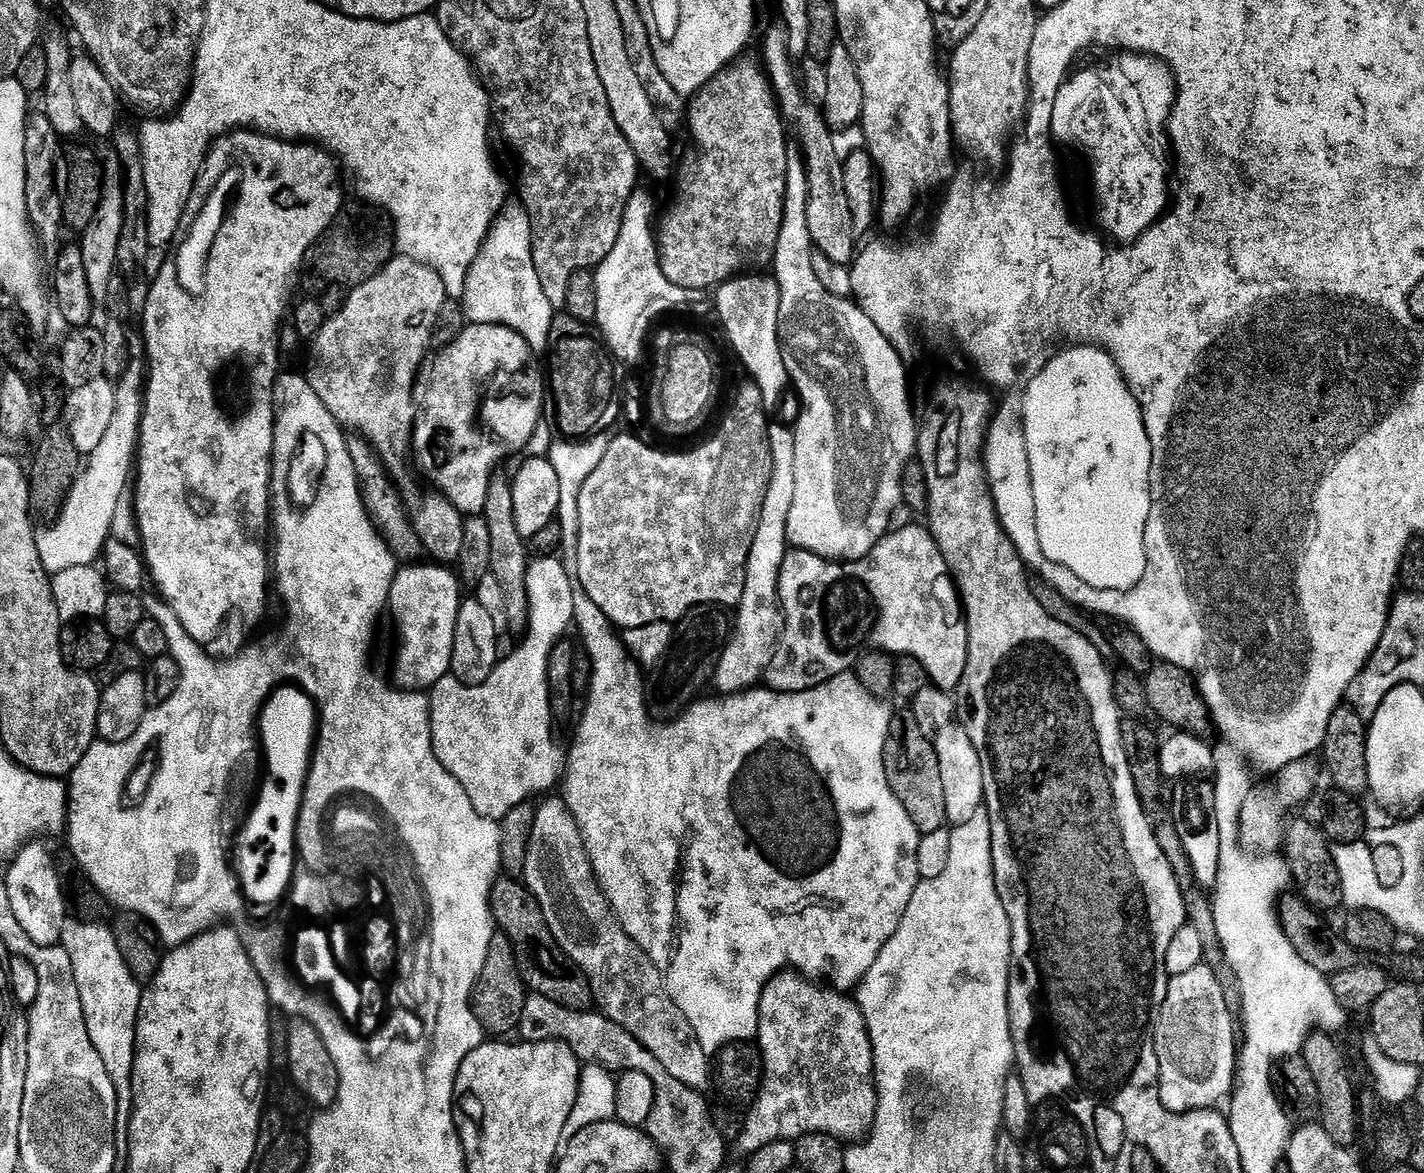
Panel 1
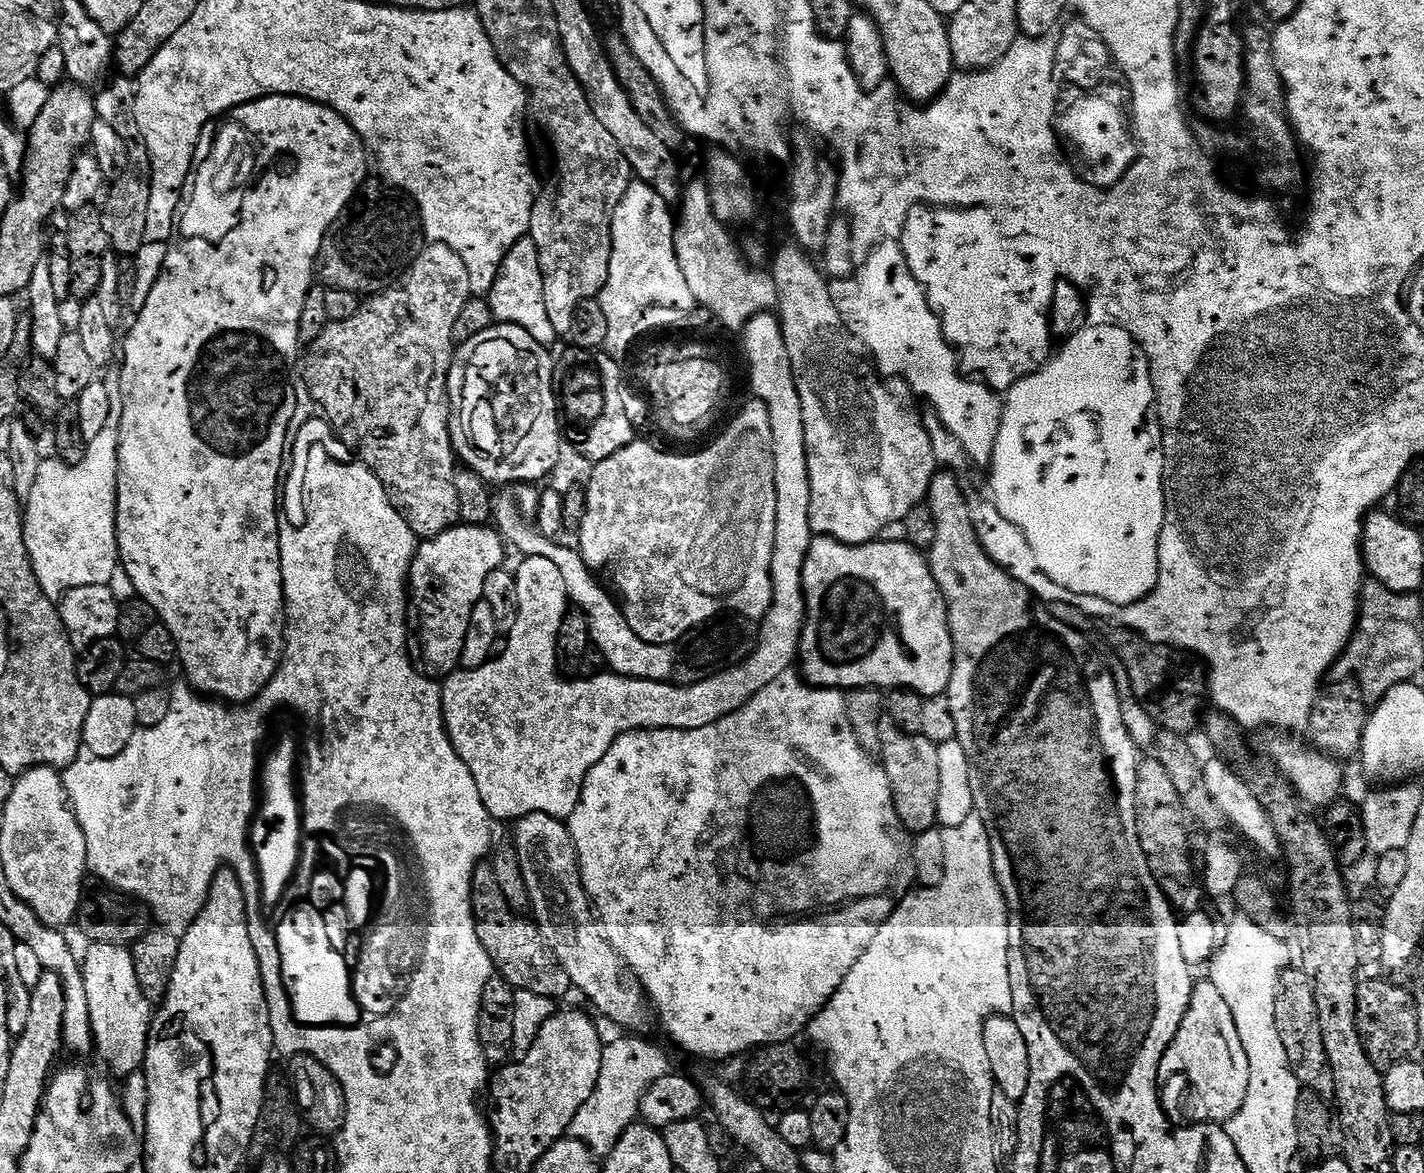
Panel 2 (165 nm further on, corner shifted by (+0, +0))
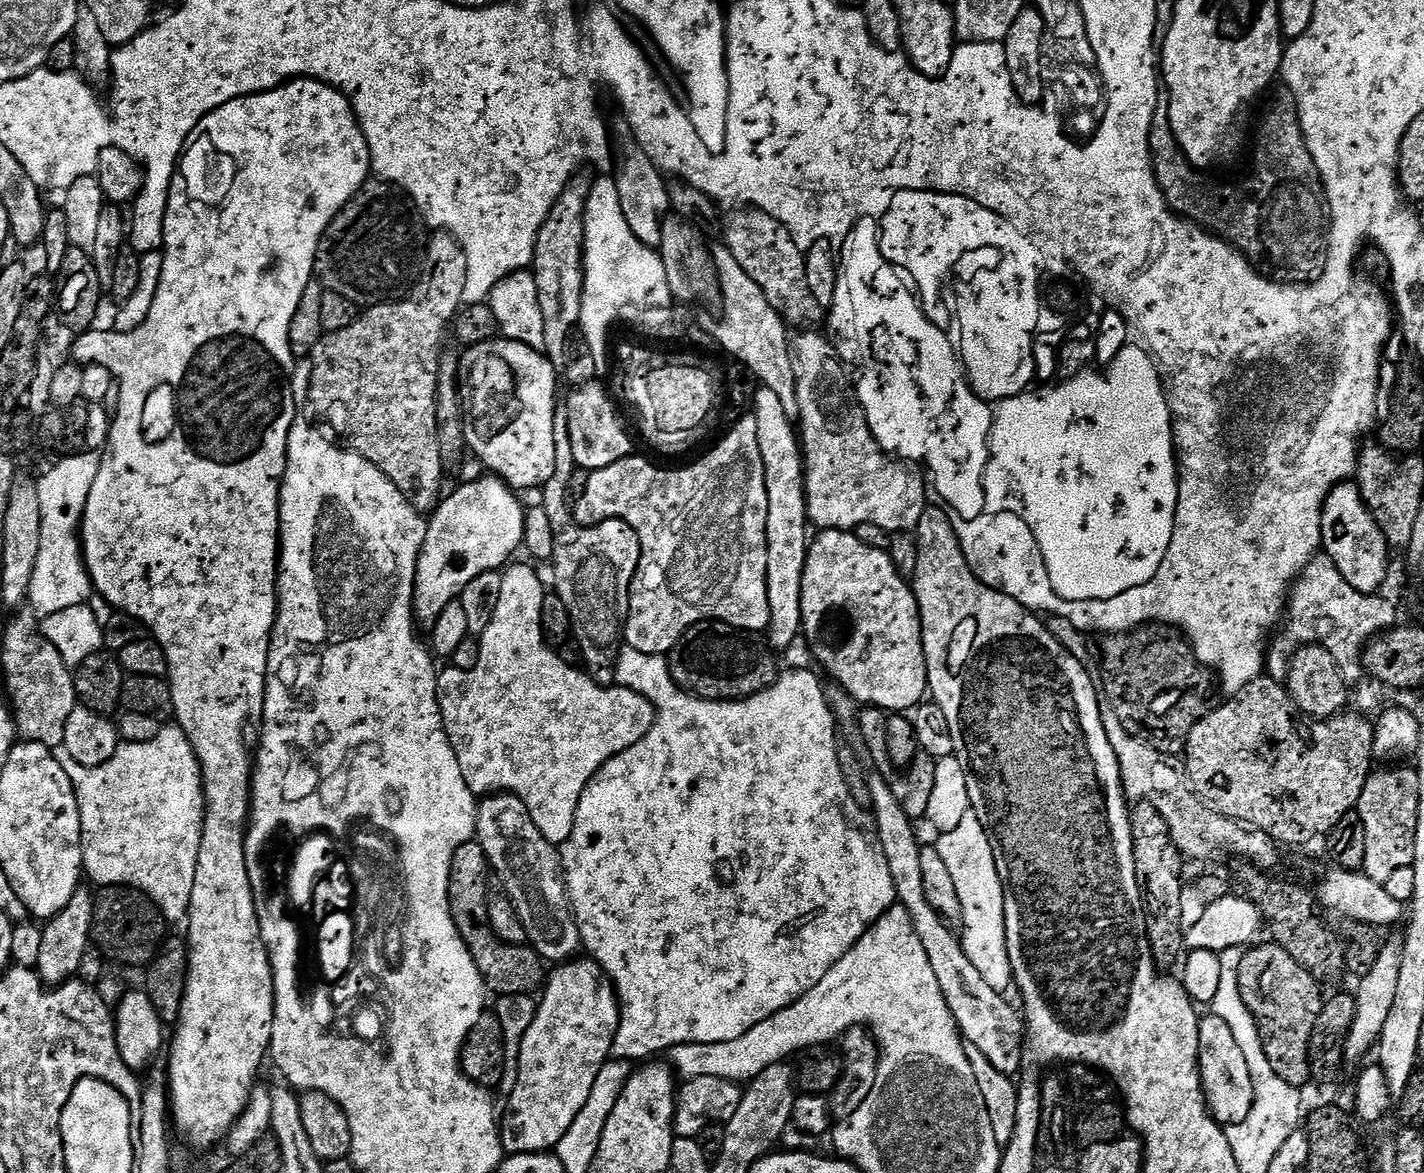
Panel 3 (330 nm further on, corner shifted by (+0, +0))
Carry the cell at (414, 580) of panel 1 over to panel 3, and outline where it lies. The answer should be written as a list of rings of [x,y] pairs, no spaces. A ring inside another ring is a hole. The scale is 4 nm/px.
[[[484,474],[481,480],[472,480],[469,484],[464,484],[461,488],[456,488],[452,493],[445,495],[441,499],[440,503],[436,505],[434,511],[431,513],[428,520],[428,529],[426,530],[426,538],[424,539],[424,545],[420,551],[420,557],[416,560],[416,591],[414,593],[414,616],[421,625],[431,626],[440,619],[442,610],[454,599],[459,597],[460,593],[464,591],[464,587],[468,585],[474,578],[478,578],[478,574],[483,572],[491,572],[493,570],[500,570],[505,567],[513,559],[512,556],[516,551],[521,551],[524,542],[524,517],[525,517],[525,505],[520,505],[520,500],[515,491],[509,488],[499,476],[495,474]]]

